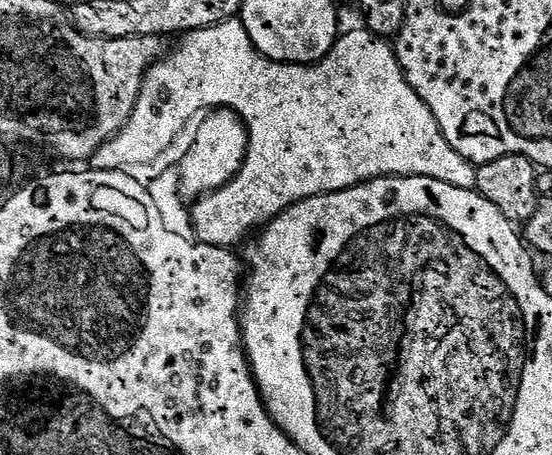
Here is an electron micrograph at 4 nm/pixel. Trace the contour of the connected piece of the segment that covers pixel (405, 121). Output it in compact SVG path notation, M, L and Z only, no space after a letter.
M239 18L226 20L217 26L209 26L196 32L186 33L179 42L180 44L172 52L170 49L158 62L152 64L145 74L135 109L127 120L126 126L112 140L106 140L92 154L89 164L96 172L124 171L128 166L136 163L131 156L131 152L135 152L135 148L143 148L143 152L159 152L159 148L163 148L163 132L175 132L175 124L183 124L183 120L187 120L187 112L191 112L191 108L203 108L203 104L220 104L222 108L230 108L246 124L247 156L241 164L241 174L234 176L223 187L208 192L202 199L194 201L189 212L189 219L191 218L191 224L195 227L194 239L200 244L234 249L235 244L241 243L246 238L247 232L253 231L252 233L254 233L256 230L262 229L270 224L276 216L283 213L286 208L290 208L292 204L307 200L311 196L321 196L324 192L340 192L346 188L363 184L367 180L376 180L378 176L424 176L425 178L437 178L437 182L449 182L449 186L458 188L474 189L475 187L476 165L461 154L457 154L457 150L453 150L453 146L449 146L445 134L441 134L441 126L437 126L437 118L433 118L429 106L425 106L425 102L421 102L421 98L413 90L413 86L409 86L403 73L403 67L395 57L394 47L384 37L375 36L366 30L344 31L329 50L327 57L318 60L316 64L282 64L271 60L268 56L262 56L253 46L242 19Z

